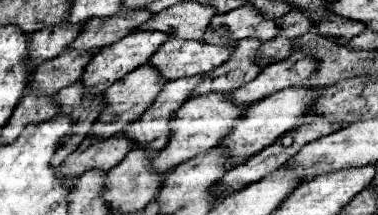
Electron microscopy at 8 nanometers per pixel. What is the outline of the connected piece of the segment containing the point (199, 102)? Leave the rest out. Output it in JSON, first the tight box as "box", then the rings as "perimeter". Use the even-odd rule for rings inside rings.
{"box":[153,93,245,171],"perimeter":[[[211,93],[189,99],[189,103],[185,103],[185,107],[177,111],[177,119],[173,121],[173,127],[169,127],[169,143],[161,151],[161,155],[153,159],[153,167],[157,167],[157,171],[171,171],[179,163],[185,163],[185,159],[193,159],[193,155],[201,155],[209,147],[215,147],[229,133],[229,129],[235,125],[243,111],[245,107],[235,107],[231,99],[223,93]]]}

